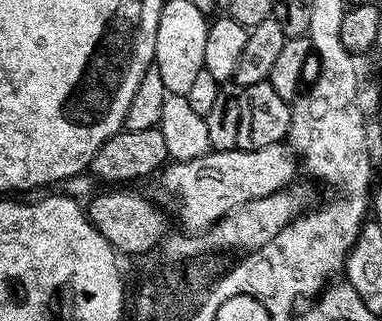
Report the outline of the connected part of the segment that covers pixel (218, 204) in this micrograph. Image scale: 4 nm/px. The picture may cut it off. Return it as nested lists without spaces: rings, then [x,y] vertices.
[[[284,144],[263,147],[263,151],[238,148],[218,153],[210,151],[199,159],[166,164],[156,178],[156,200],[172,220],[174,217],[181,224],[182,230],[199,233],[210,229],[223,215],[235,211],[235,207],[278,193],[292,182],[289,180],[296,173],[299,173],[298,158]]]

